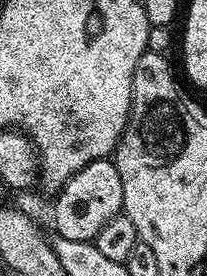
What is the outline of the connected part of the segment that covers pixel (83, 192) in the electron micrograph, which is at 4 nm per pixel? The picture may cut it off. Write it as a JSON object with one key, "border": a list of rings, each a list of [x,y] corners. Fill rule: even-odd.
{"border":[[[111,159],[95,160],[71,176],[55,193],[54,200],[52,224],[56,227],[55,235],[77,242],[95,241],[98,230],[124,211],[122,178],[118,178],[118,170]]]}

